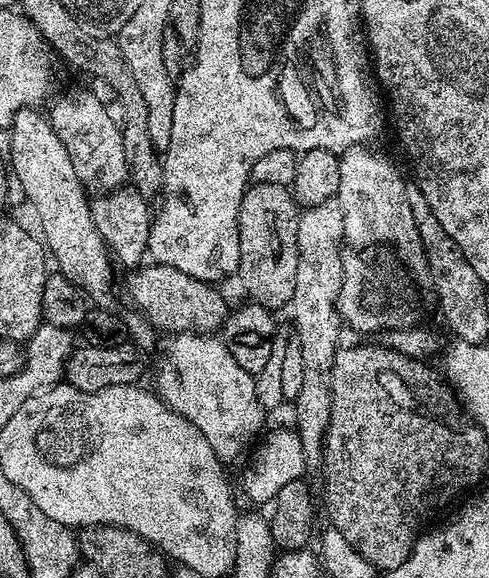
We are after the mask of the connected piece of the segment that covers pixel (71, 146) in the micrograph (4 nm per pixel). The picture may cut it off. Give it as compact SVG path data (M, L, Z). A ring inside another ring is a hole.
M90 90L83 92L67 92L52 99L49 119L51 128L61 138L61 146L69 153L69 162L73 162L73 170L77 170L77 178L81 178L84 188L95 194L111 192L128 183L129 173L125 158L125 142L123 129L109 118L106 104L97 102Z

